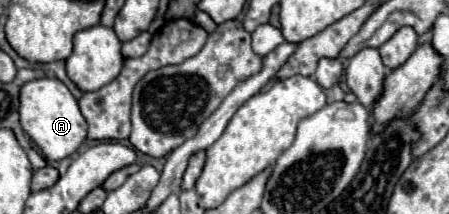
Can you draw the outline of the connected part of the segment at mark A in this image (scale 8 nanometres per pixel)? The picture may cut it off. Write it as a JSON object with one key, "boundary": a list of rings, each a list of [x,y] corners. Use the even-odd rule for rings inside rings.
{"boundary":[[[39,78],[21,86],[19,92],[19,118],[25,134],[39,146],[47,160],[61,160],[73,154],[87,136],[85,118],[79,112],[77,100],[67,86],[57,78]]]}

